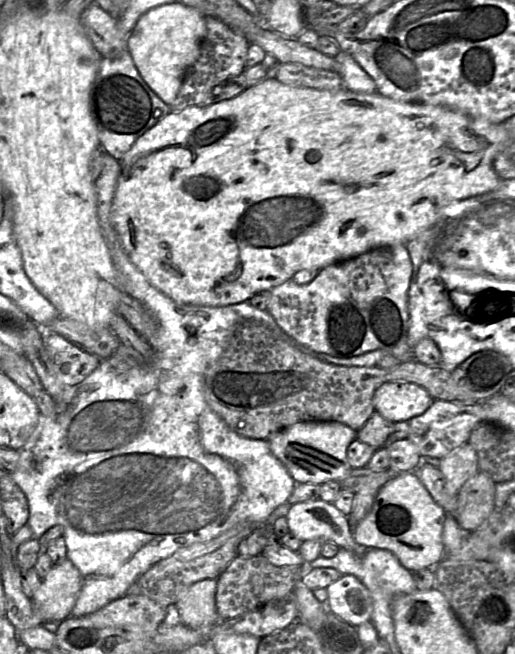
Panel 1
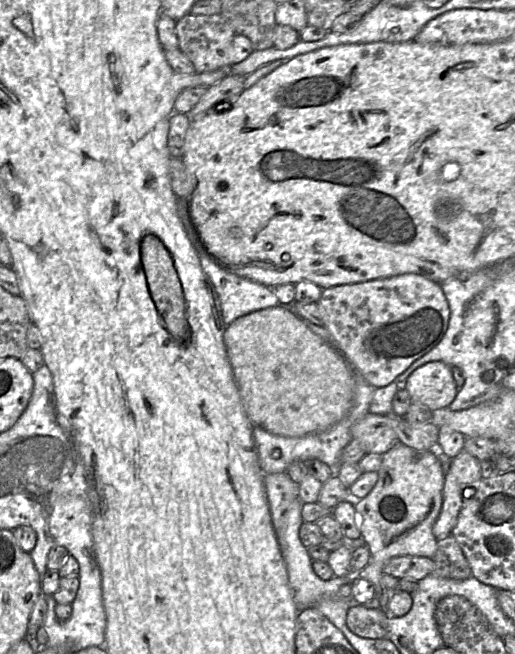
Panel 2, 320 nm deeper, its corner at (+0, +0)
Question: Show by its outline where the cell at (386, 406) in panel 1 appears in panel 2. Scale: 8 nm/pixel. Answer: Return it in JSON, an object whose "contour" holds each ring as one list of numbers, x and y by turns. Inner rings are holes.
{"contour":[[442,361,419,367,401,387,409,392,412,401,424,404,431,411,448,408,458,392,452,366]]}

